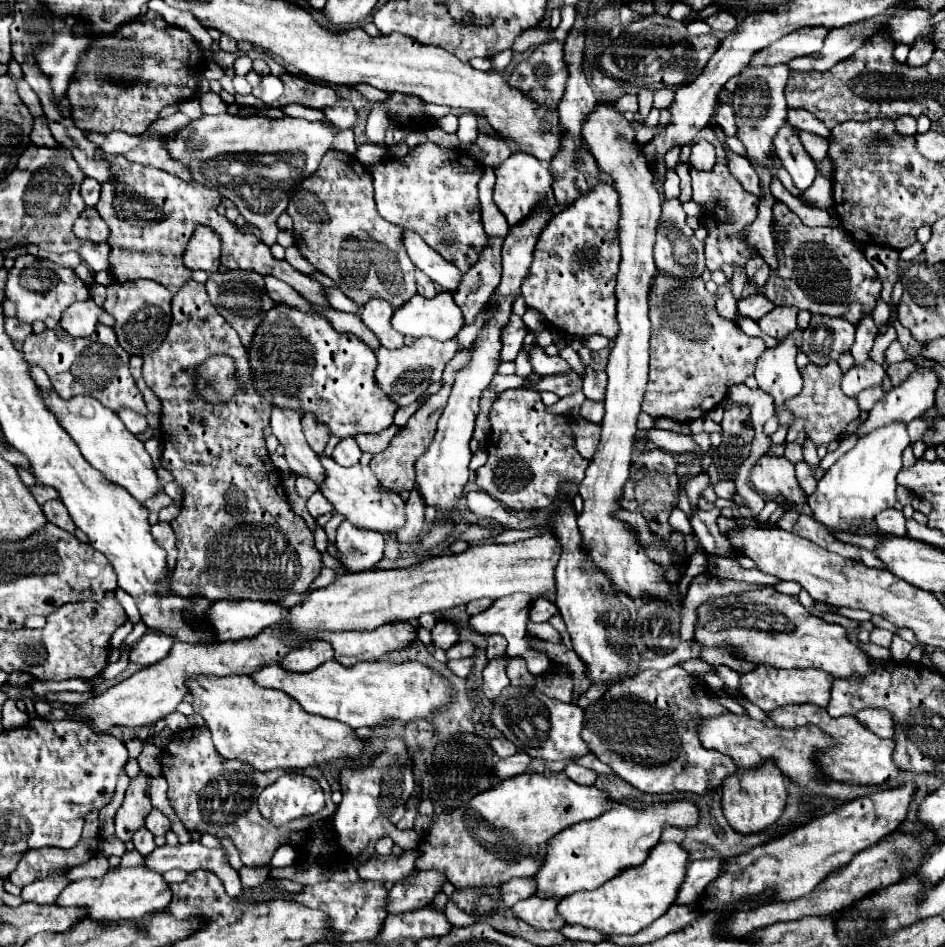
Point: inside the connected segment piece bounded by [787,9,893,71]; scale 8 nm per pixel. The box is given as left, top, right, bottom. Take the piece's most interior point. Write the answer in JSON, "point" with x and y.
{"point":[841,43]}

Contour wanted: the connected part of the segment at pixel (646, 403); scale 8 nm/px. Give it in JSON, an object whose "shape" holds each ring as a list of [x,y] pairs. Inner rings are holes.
{"shape":[[[655,277],[651,291],[651,369],[643,399],[643,411],[655,419],[669,417],[689,423],[717,407],[731,383],[743,383],[755,373],[755,363],[767,349],[761,337],[749,337],[737,325],[723,319],[715,311],[715,295],[705,289],[701,279],[679,279],[681,289],[675,291],[675,279]],[[701,297],[701,299],[697,299]],[[695,299],[703,315],[677,315],[677,303]],[[707,325],[711,331],[707,331]]]}

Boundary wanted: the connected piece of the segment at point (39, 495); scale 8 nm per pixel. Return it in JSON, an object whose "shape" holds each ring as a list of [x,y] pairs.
{"shape":[[[35,483],[35,485],[31,485],[29,489],[31,489],[31,495],[35,495],[35,499],[37,499],[39,505],[47,503],[49,499],[57,499],[57,491],[51,489],[51,487],[43,487],[43,485]]]}

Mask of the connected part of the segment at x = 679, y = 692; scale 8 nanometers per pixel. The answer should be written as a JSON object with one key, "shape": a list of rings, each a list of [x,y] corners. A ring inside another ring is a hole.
{"shape":[[[681,665],[667,669],[665,673],[649,675],[643,671],[627,681],[617,683],[605,695],[585,711],[583,721],[583,739],[589,743],[591,751],[607,763],[621,779],[633,787],[647,793],[697,793],[707,795],[721,789],[723,779],[737,771],[731,757],[703,749],[699,743],[697,729],[705,719],[727,715],[729,711],[705,689],[705,683],[689,675]]]}

